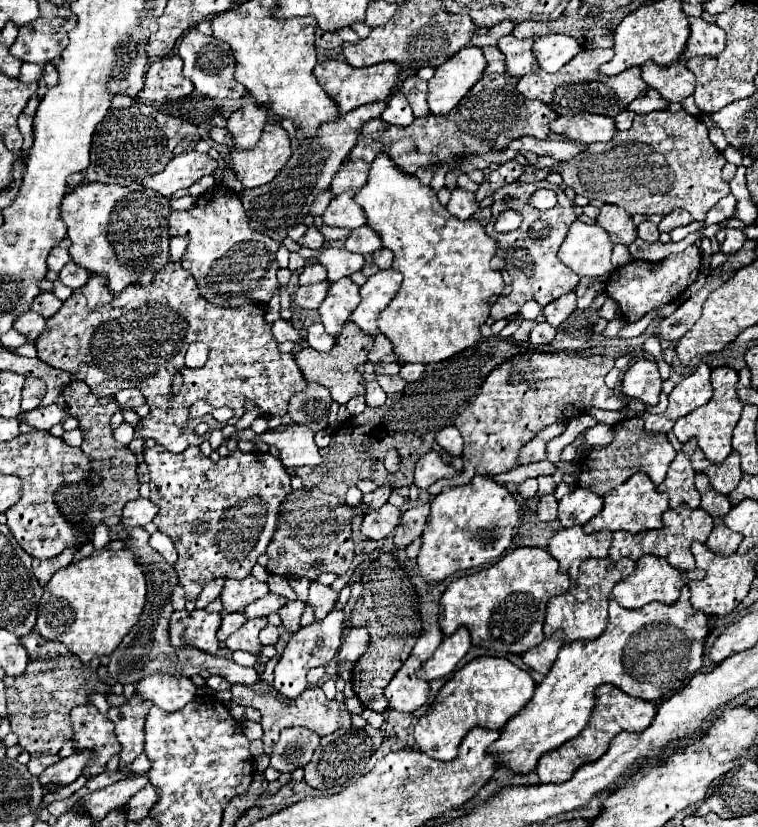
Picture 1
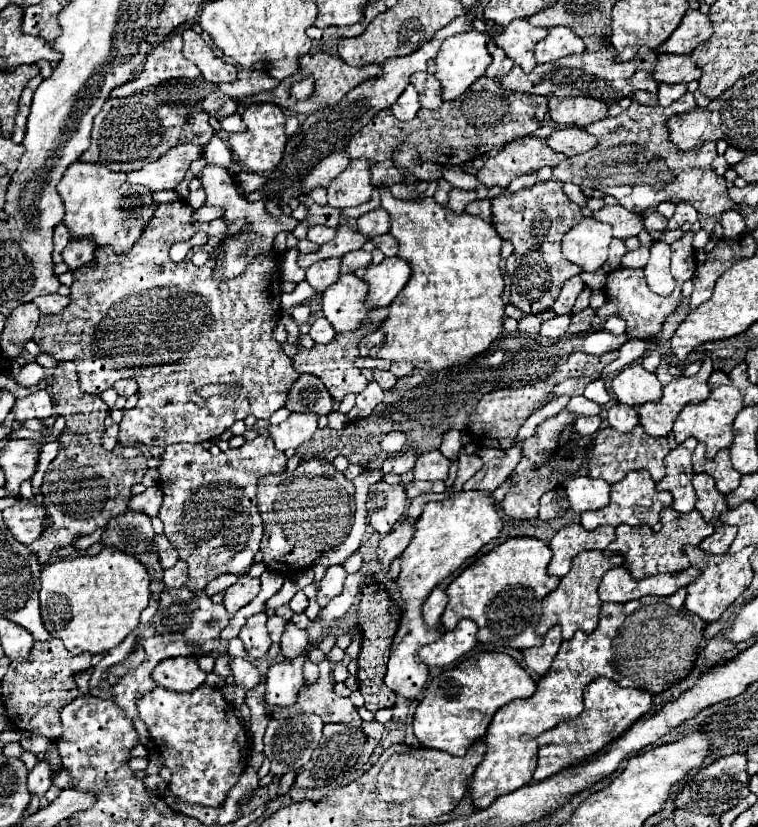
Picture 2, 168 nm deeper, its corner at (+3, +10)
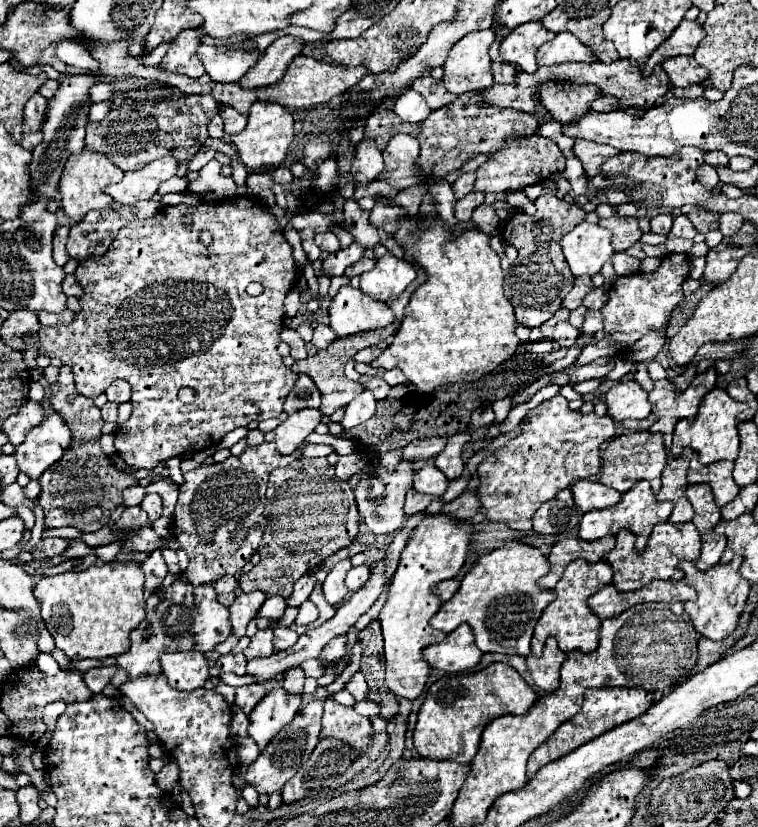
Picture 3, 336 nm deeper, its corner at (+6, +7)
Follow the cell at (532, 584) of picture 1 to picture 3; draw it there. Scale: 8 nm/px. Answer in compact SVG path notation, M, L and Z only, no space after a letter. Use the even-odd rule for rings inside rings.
M506 542L502 548L488 552L478 560L478 564L462 578L458 592L432 616L430 624L446 634L460 624L470 624L480 650L528 656L534 626L544 608L556 600L554 590L538 586L538 580L546 576L548 570L550 562L538 548L522 542Z

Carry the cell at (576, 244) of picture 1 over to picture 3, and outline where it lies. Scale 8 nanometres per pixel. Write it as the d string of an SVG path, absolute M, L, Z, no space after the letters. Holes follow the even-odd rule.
M582 222L562 238L566 262L574 276L594 276L610 260L614 248L610 244L612 232L598 224Z

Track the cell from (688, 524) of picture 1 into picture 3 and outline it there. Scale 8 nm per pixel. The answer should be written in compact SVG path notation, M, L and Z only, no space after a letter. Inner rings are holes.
M662 522L654 526L654 532L648 540L648 546L644 550L644 554L636 554L634 550L634 542L636 536L630 534L628 530L620 530L616 536L616 546L612 552L608 552L604 556L604 560L612 566L614 570L614 586L620 592L632 592L632 590L640 590L646 584L650 584L652 580L682 580L684 574L680 574L680 570L676 568L680 560L690 560L694 562L700 556L700 534L696 530L696 526L692 522L686 524L670 524L670 522Z

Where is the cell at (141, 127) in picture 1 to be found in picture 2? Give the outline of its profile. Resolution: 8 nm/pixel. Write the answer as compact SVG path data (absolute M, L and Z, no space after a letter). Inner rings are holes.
M163 83L129 97L107 99L103 111L93 121L91 147L79 157L85 163L101 163L111 171L137 171L143 165L157 161L171 147L181 143L205 145L215 135L209 125L209 115L197 107L185 107L173 101L173 83Z

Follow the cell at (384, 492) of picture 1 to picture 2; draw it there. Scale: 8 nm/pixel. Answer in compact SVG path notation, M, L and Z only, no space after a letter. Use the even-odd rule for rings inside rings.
M407 449L405 455L397 455L397 457L389 457L385 463L383 463L383 475L403 475L407 471L413 469L415 465L415 449Z

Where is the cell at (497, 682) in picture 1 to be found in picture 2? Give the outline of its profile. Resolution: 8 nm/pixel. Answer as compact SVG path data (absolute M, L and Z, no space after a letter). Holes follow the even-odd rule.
M479 651L455 667L445 669L439 677L431 679L427 693L415 711L413 729L423 747L447 751L451 755L465 755L469 745L485 735L499 707L513 699L527 699L535 693L535 681L527 671L513 657L495 651Z

